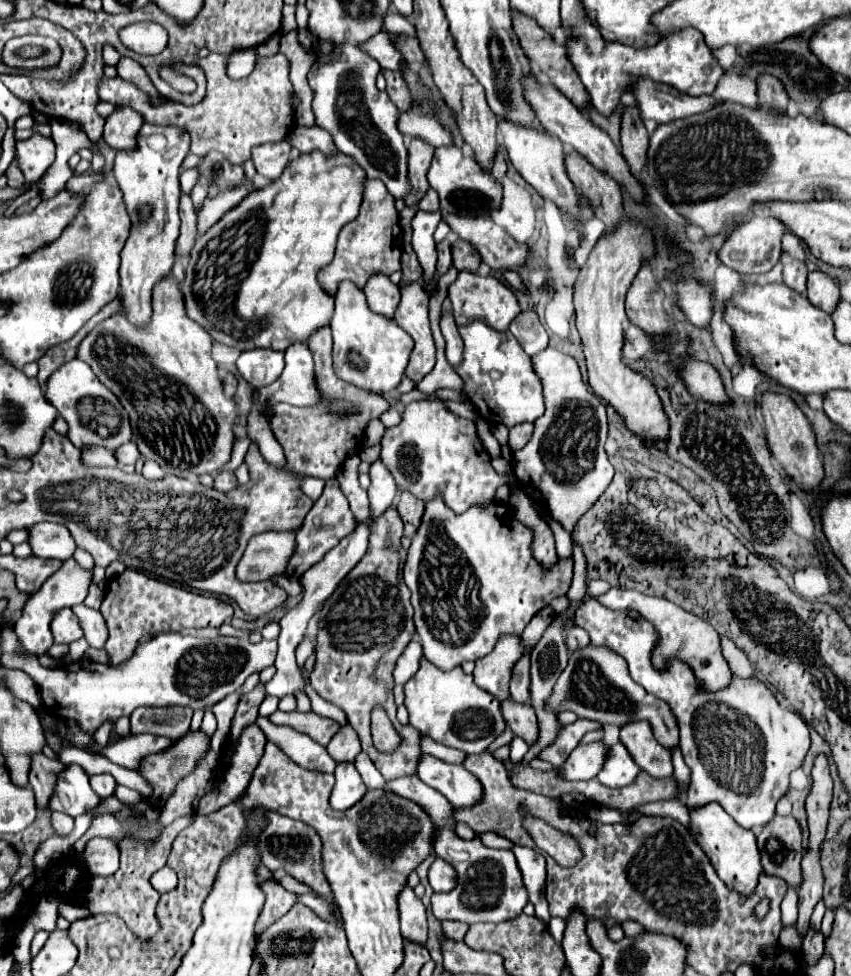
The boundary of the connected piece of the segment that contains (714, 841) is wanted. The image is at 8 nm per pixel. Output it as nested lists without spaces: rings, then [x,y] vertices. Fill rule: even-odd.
[[[717,802],[705,804],[701,808],[691,808],[689,816],[691,816],[691,836],[707,854],[717,876],[739,894],[749,894],[751,890],[754,890],[763,868],[761,852],[759,852],[753,830],[741,828]]]

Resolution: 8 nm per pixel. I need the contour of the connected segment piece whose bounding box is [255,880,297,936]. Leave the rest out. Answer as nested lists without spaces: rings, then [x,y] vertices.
[[[261,880],[259,888],[265,894],[265,904],[255,924],[255,936],[259,936],[267,926],[285,916],[293,908],[293,904],[297,904],[297,894],[285,890],[277,880]]]

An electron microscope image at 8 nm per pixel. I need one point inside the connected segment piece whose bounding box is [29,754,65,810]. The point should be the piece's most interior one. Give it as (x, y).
(43, 776)

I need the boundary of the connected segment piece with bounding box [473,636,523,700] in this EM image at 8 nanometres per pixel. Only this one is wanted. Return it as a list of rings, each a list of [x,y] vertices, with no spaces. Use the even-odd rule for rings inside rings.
[[[503,636],[491,654],[475,662],[473,670],[475,684],[487,688],[487,692],[491,692],[499,700],[505,700],[509,696],[511,668],[521,658],[521,654],[523,648],[519,636]]]

